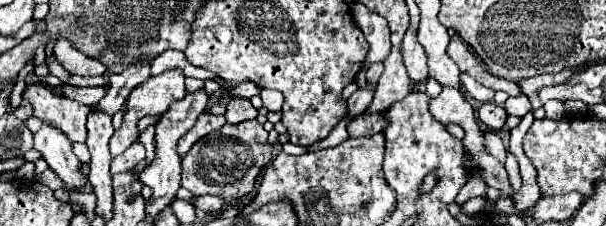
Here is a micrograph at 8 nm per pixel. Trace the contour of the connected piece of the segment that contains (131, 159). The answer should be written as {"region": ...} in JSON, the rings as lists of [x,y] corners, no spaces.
{"region":[[[135,141],[125,153],[121,153],[119,157],[115,157],[111,163],[111,173],[121,173],[121,171],[131,171],[141,159],[145,159],[145,147]]]}

